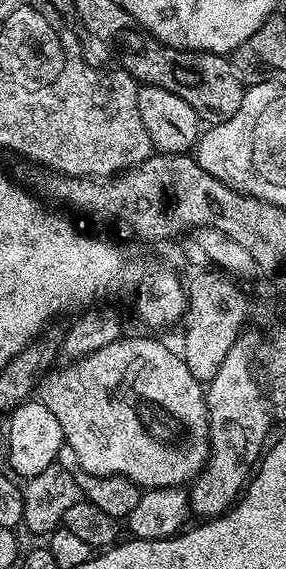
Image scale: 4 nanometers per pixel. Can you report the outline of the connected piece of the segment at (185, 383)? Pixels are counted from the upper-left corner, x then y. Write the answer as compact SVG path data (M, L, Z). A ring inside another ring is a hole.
M124 335L118 340L109 342L104 348L91 352L88 356L80 356L68 368L56 367L47 373L39 382L37 396L50 413L57 418L58 425L63 431L65 443L73 446L73 454L77 454L77 462L82 471L94 476L124 476L139 485L140 489L149 488L178 488L187 486L203 471L207 457L211 454L211 438L209 436L209 418L207 417L207 397L204 385L193 374L189 374L189 366L185 366L182 355L171 348L166 348L159 340L151 336Z

